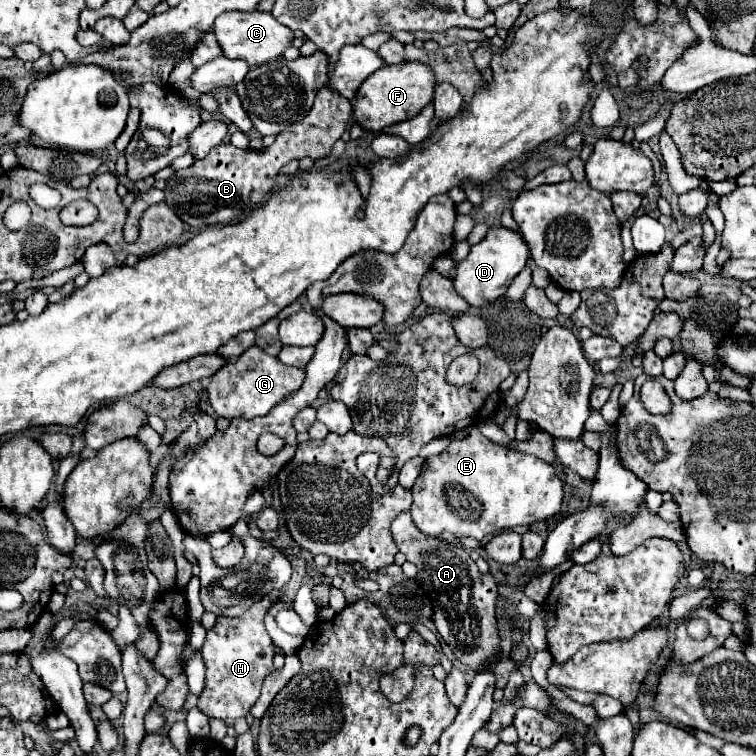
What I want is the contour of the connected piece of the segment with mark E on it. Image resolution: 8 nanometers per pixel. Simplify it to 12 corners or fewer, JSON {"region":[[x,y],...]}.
{"region":[[477,426],[423,461],[411,517],[483,537],[561,509],[563,483]]}

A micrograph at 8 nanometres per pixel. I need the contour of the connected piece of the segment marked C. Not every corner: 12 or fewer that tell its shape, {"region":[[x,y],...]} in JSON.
{"region":[[271,13],[215,19],[229,59],[259,67],[283,57],[293,31]]}

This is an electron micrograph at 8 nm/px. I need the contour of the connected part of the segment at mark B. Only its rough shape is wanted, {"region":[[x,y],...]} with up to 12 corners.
{"region":[[321,87],[265,151],[223,141],[167,179],[165,203],[193,229],[263,203],[283,165],[323,159],[351,103]]}

